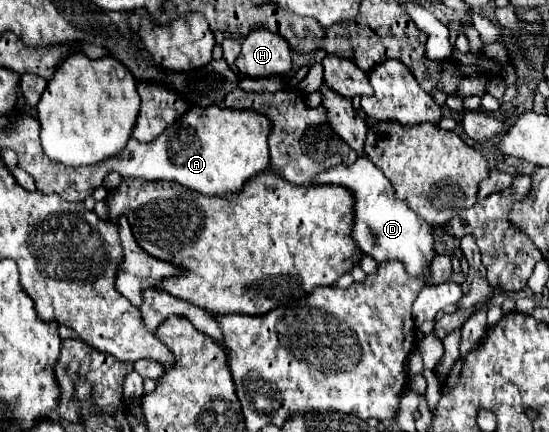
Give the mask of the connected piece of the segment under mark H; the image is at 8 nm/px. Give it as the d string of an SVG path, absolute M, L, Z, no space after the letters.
M253 30L243 40L235 66L241 74L253 78L285 76L293 68L289 44L269 30Z

